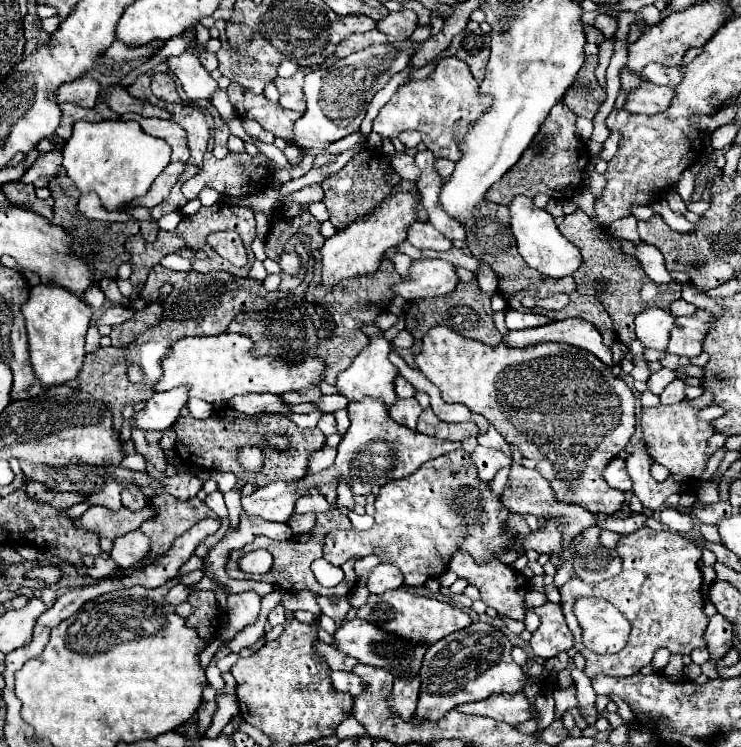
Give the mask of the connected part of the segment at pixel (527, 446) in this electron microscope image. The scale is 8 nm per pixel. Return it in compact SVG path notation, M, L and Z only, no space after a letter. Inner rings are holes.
M445 325L433 327L423 337L423 351L415 357L417 369L439 387L443 401L463 403L473 413L487 417L505 441L521 451L523 457L533 459L535 469L551 483L555 499L561 503L581 505L593 513L613 515L621 509L625 495L607 487L601 477L603 465L611 461L635 433L635 395L631 387L613 377L611 367L601 363L595 355L561 343L531 345L527 349L511 349L507 345L487 347L471 341Z

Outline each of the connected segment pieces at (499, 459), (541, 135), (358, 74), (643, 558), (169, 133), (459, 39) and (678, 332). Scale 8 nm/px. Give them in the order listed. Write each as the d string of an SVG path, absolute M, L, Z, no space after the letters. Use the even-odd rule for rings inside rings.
M477 445L471 457L475 461L477 475L481 481L491 481L499 469L511 467L511 463L513 463L513 459L503 449L483 447L483 445Z
M557 103L551 109L541 131L535 135L533 145L521 155L517 165L511 167L509 173L487 191L485 199L499 203L499 205L509 205L511 197L515 197L515 195L535 197L537 193L547 193L547 195L551 195L551 197L555 195L559 199L565 195L567 189L575 189L577 185L581 185L585 181L589 149L575 133L575 119L577 119L577 115L567 105Z
M417 27L409 41L375 45L371 49L363 49L345 59L335 61L329 67L321 67L305 77L305 99L307 113L295 123L291 143L299 149L327 149L331 143L359 131L361 121L365 119L367 107L377 91L381 91L387 81L405 69L411 59L411 47L415 41L423 41L429 37L431 27Z
M641 527L631 535L622 535L615 550L623 559L623 573L611 581L601 581L595 585L583 583L579 575L573 575L559 588L563 615L575 637L575 647L587 661L585 673L589 677L629 677L641 667L649 665L653 653L661 647L679 655L689 655L695 647L705 647L703 633L709 617L703 613L703 573L697 565L701 559L701 549L679 533ZM579 593L591 593L591 597L607 597L607 601L615 601L619 611L631 621L629 641L619 653L597 655L581 645L581 629L575 621L575 615L571 613L571 605Z
M125 113L125 115L121 115L121 119L123 121L135 119L145 133L149 133L153 137L159 137L159 139L165 139L173 149L171 161L183 161L185 163L189 159L189 149L185 145L185 133L183 133L183 129L179 125L175 125L175 121L145 119L145 117L137 115L137 113Z
M469 21L465 31L455 35L451 45L441 55L437 55L431 63L437 63L439 59L453 55L453 57L465 61L471 67L471 73L477 81L483 81L485 69L487 69L487 63L489 63L489 41L491 41L489 33L485 33L479 27L479 23Z
M699 311L693 317L677 317L675 329L671 329L667 351L673 355L697 357L701 353L701 343L709 327L713 325L713 317L707 311Z

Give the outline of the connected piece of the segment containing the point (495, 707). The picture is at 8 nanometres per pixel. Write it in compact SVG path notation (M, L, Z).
M521 691L515 693L515 695L497 693L493 697L483 699L483 701L463 703L463 705L457 705L457 711L469 713L469 715L491 717L491 719L503 721L507 725L525 723L527 719L531 719L531 705Z

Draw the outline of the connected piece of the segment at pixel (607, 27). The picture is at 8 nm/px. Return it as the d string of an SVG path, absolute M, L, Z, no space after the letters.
M597 15L597 19L593 21L593 27L599 29L605 37L613 37L615 31L617 31L617 23L615 23L615 19L609 17L609 15Z

